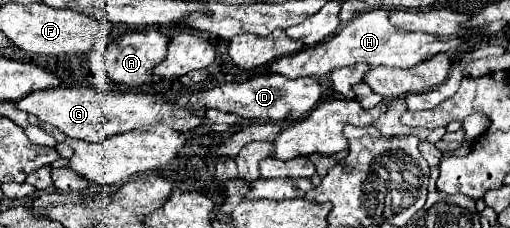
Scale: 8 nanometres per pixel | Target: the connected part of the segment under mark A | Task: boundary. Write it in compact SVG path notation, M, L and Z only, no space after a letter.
M145 29L145 31L133 31L125 33L119 37L117 43L109 43L105 51L105 73L111 81L121 83L121 85L143 85L151 81L153 67L161 63L167 55L167 45L169 37L163 31L155 29Z

